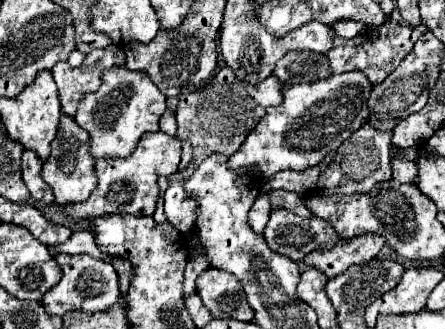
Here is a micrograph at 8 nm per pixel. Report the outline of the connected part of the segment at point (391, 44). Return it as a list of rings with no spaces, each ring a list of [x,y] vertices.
[[[388,21],[376,29],[368,29],[362,43],[360,43],[360,35],[354,39],[336,37],[332,43],[332,49],[326,53],[326,57],[330,61],[330,71],[332,73],[362,71],[368,77],[368,81],[372,85],[376,85],[376,83],[384,81],[400,65],[404,55],[408,55],[412,51],[418,37],[426,31],[428,31],[428,27],[424,23],[420,27],[410,27],[410,25],[400,25],[396,21]]]

